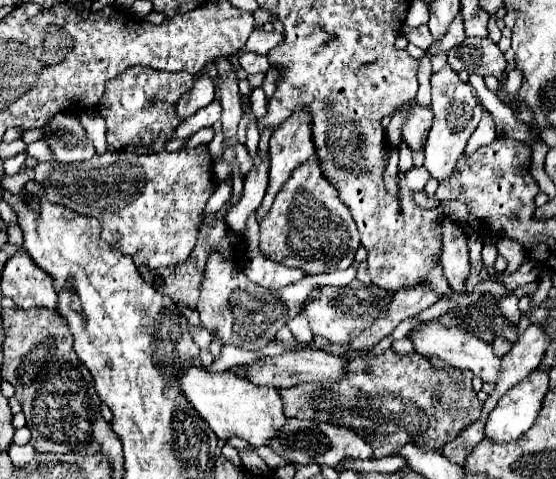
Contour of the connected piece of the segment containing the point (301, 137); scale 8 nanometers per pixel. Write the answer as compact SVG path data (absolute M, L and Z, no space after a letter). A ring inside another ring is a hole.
M294 113L270 139L270 185L262 205L258 207L258 219L262 219L276 193L288 181L290 173L302 165L316 147L312 145L312 125L308 125L308 113Z

